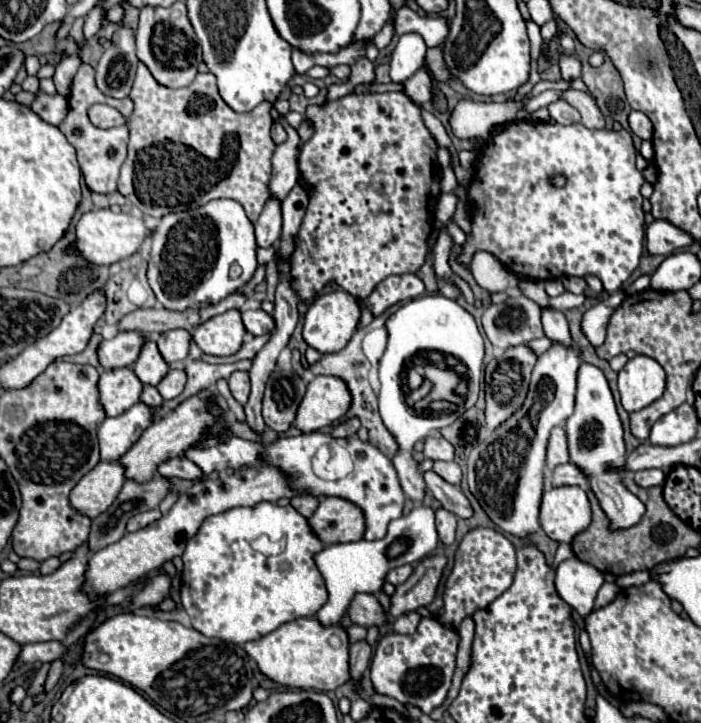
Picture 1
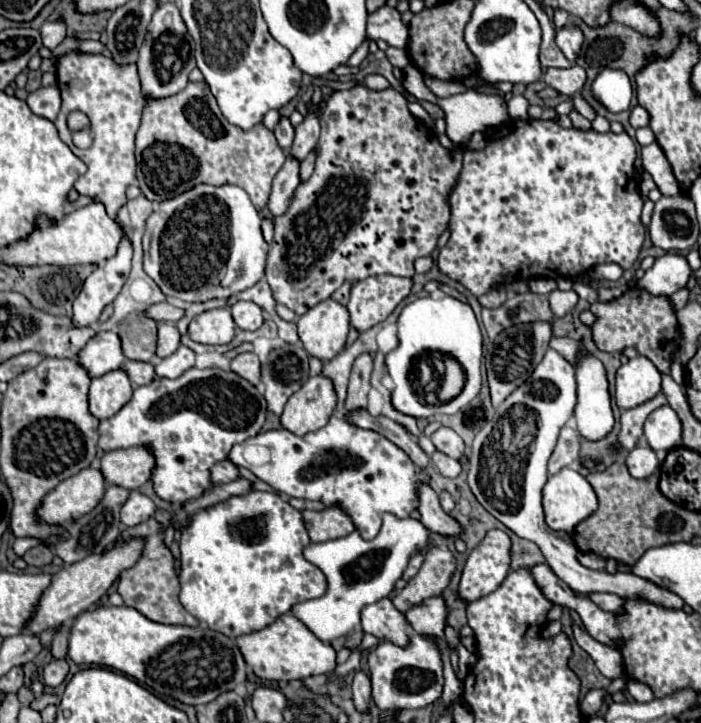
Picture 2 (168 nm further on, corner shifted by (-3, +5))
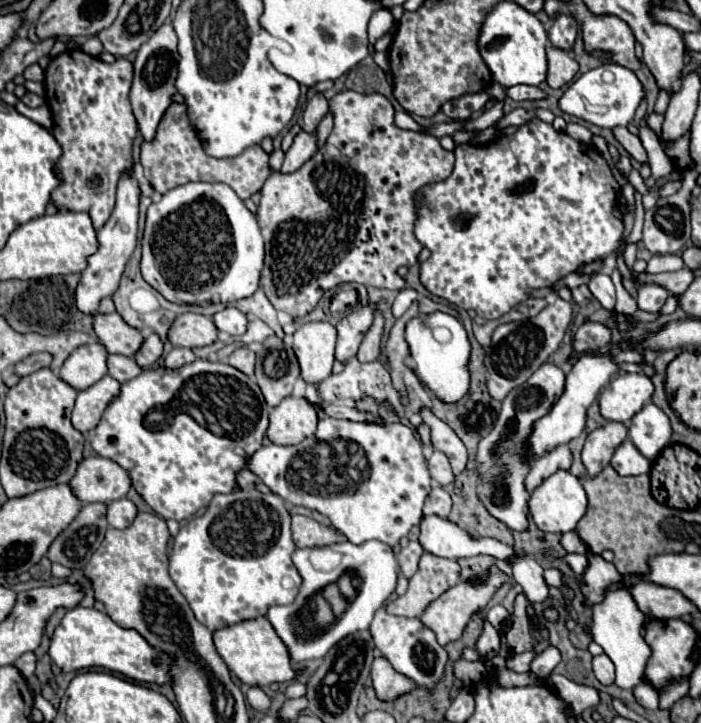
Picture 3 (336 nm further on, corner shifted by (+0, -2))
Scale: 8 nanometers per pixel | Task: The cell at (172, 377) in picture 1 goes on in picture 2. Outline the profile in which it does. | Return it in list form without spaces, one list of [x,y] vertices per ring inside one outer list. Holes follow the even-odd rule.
[[[181,345],[171,357],[165,357],[155,365],[155,375],[167,377],[167,379],[177,379],[193,365],[195,365],[195,353],[191,349],[187,349],[185,345]]]

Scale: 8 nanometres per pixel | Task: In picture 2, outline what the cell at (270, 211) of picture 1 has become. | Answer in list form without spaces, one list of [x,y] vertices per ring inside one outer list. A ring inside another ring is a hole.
[[[287,157],[285,165],[281,167],[281,171],[277,173],[277,177],[273,181],[271,195],[267,201],[271,217],[279,217],[289,209],[297,187],[299,187],[299,163],[295,159]]]

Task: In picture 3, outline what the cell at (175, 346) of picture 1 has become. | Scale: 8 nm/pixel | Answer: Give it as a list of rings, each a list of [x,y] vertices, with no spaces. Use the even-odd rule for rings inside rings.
[[[150,334],[148,338],[144,338],[140,350],[134,354],[136,364],[138,364],[140,368],[148,368],[148,366],[152,366],[152,364],[162,356],[162,348],[164,348],[164,346],[162,346],[160,338],[158,338],[156,334]]]

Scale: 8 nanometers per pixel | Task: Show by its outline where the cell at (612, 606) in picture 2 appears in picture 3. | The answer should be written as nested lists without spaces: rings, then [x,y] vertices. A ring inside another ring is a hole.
[[[626,576],[624,578],[624,586],[610,592],[604,602],[596,604],[592,608],[592,638],[596,644],[602,646],[604,654],[614,662],[614,668],[616,668],[616,684],[620,688],[626,688],[626,690],[632,690],[636,688],[638,684],[644,682],[644,670],[646,670],[646,662],[652,654],[650,646],[646,644],[644,636],[642,636],[642,626],[644,626],[644,614],[642,610],[638,608],[630,588],[638,582],[644,582],[642,578],[638,576]]]

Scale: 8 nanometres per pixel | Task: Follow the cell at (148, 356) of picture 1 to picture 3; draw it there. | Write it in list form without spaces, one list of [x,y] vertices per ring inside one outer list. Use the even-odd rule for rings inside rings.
[[[118,312],[112,314],[94,314],[94,332],[98,340],[104,344],[104,348],[110,354],[122,354],[122,356],[134,356],[134,352],[142,344],[142,334],[134,328],[130,328]]]

